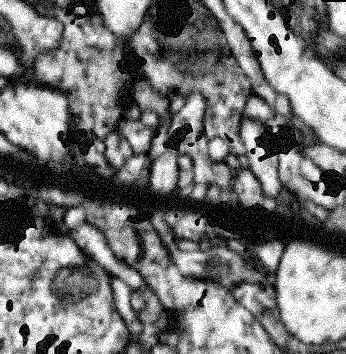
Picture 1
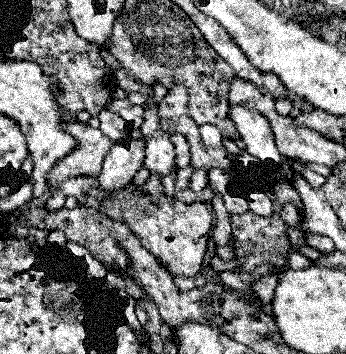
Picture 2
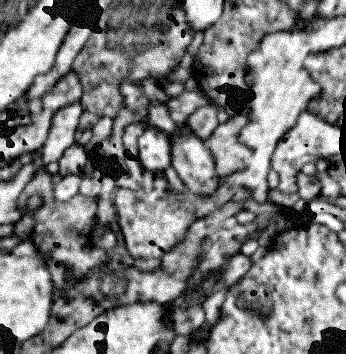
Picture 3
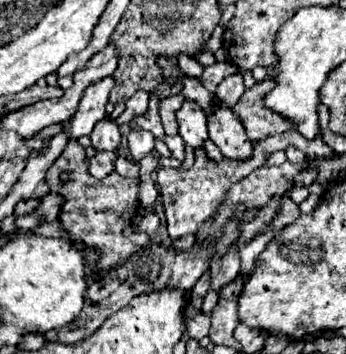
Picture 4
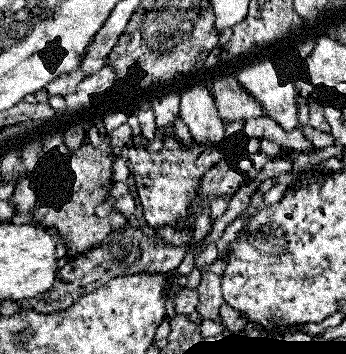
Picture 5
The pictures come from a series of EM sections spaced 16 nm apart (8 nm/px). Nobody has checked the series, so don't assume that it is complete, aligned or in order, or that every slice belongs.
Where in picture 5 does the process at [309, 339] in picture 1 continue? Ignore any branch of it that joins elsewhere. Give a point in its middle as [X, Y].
[8, 264]

